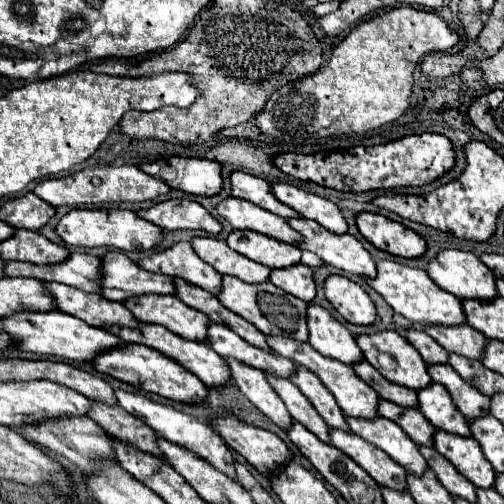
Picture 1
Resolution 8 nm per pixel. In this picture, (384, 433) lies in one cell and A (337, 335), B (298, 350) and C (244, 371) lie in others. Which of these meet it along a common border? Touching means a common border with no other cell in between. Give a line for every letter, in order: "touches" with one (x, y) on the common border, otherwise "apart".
A: apart
B: touches (360, 417)
C: apart

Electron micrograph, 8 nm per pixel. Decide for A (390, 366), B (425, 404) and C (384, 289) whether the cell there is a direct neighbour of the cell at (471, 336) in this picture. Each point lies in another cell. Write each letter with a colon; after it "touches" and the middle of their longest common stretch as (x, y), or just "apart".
A: apart
B: apart
C: touches (443, 324)

